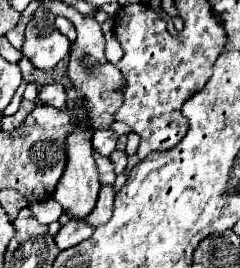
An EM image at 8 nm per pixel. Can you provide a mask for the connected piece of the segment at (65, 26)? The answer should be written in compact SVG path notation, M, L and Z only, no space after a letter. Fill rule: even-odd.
M56 17L56 29L58 29L64 37L68 37L70 43L74 43L74 39L76 39L76 29L74 29L74 25L72 25L68 19Z

